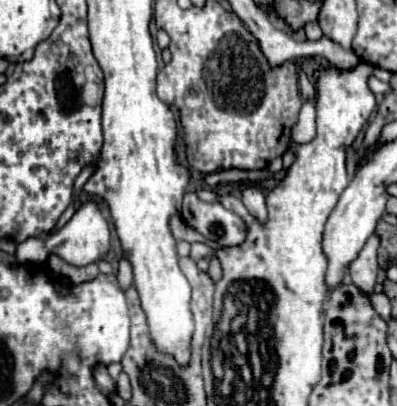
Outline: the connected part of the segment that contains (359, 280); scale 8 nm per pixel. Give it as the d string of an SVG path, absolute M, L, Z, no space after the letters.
M373 234L369 238L369 244L365 244L365 248L361 250L361 256L357 256L357 260L353 260L353 264L349 266L349 276L351 282L361 290L361 294L371 296L373 294L373 286L377 282L377 274L379 274L379 264L377 264L377 246L379 240Z

